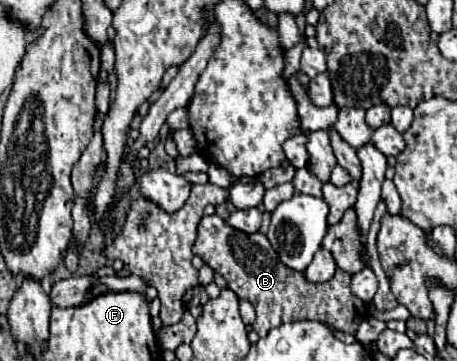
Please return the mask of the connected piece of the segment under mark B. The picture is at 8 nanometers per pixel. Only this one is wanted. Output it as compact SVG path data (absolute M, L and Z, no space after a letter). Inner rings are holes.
M204 215L198 223L198 237L192 247L194 255L198 255L206 265L214 271L222 273L228 287L238 295L246 297L256 309L256 321L252 329L264 337L270 329L270 317L274 315L274 327L298 321L298 319L316 319L328 323L328 327L342 333L356 333L358 325L368 317L368 307L364 301L352 295L350 291L350 275L344 271L336 271L336 275L326 283L310 283L298 271L288 269L278 253L268 243L262 233L242 233L222 221L218 215Z

